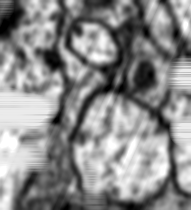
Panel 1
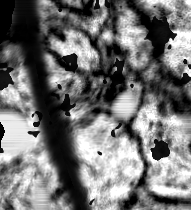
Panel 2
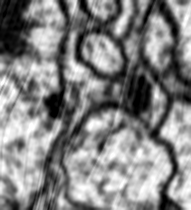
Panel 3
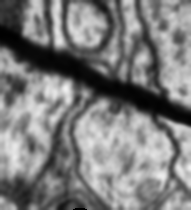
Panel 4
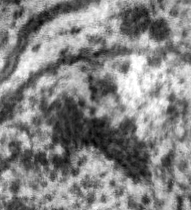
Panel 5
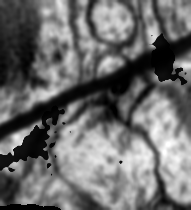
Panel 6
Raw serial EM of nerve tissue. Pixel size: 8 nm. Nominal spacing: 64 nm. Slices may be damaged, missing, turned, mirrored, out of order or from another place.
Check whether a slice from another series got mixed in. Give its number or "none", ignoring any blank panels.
5

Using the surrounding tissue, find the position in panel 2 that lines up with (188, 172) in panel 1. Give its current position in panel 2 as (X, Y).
(162, 172)

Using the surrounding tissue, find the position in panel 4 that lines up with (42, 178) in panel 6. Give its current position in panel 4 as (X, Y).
(61, 176)

